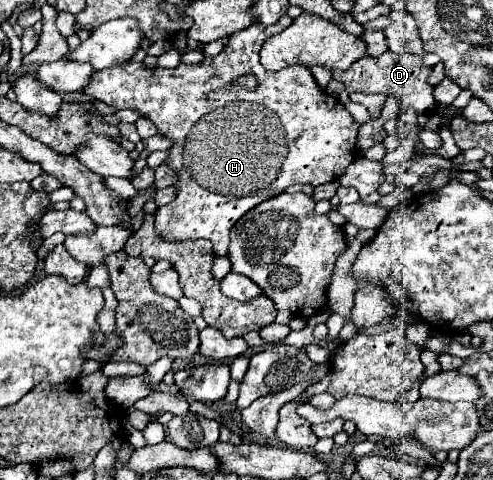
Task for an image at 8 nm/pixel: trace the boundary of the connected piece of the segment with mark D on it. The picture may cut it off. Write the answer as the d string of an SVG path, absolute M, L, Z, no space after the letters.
M384 51L384 53L382 53L382 55L378 55L378 57L370 57L370 55L366 55L366 57L358 59L358 61L356 61L356 63L352 63L352 65L350 65L350 69L346 69L346 71L332 71L332 77L334 77L334 79L338 79L338 81L342 81L342 83L346 85L346 91L348 91L348 93L352 93L352 91L360 91L360 93L382 93L382 95L386 95L386 98L388 96L394 96L399 98L400 105L399 105L398 120L399 122L404 123L404 125L407 125L407 123L410 123L410 121L404 122L402 120L402 114L400 114L401 111L412 109L417 113L428 113L428 115L432 115L432 113L436 111L436 107L438 107L438 105L436 105L436 99L434 99L434 87L432 87L432 85L428 83L428 77L430 77L430 73L432 73L432 69L430 69L430 67L426 67L426 65L422 63L422 59L420 59L418 55L410 55L410 53L402 53L402 55L398 55L398 53L394 53L394 51Z

